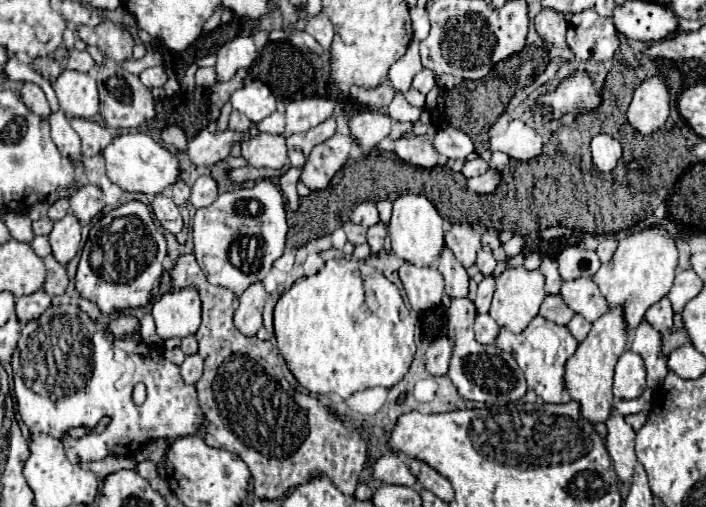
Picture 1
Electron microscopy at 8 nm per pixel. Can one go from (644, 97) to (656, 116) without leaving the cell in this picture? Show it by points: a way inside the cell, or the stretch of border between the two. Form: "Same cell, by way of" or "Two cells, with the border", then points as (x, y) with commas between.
Same cell, by way of (652, 106)

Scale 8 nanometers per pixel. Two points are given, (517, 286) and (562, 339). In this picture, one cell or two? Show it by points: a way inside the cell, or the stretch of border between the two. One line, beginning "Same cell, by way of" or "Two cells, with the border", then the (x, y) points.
Two cells, with the border (500, 328), (508, 329), (513, 333), (520, 333), (538, 315)

